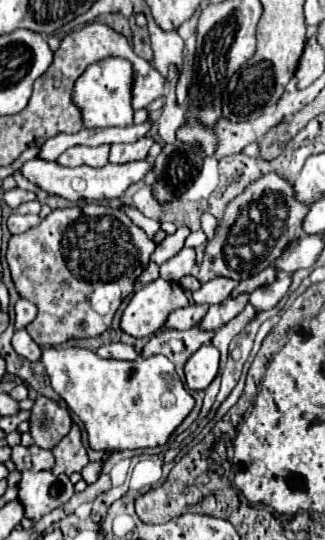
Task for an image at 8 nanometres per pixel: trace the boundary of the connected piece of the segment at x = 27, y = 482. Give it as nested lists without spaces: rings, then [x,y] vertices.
[[[26,471],[18,483],[18,501],[24,507],[24,515],[38,521],[52,509],[64,505],[74,495],[74,485],[66,475],[56,477],[50,471]]]

